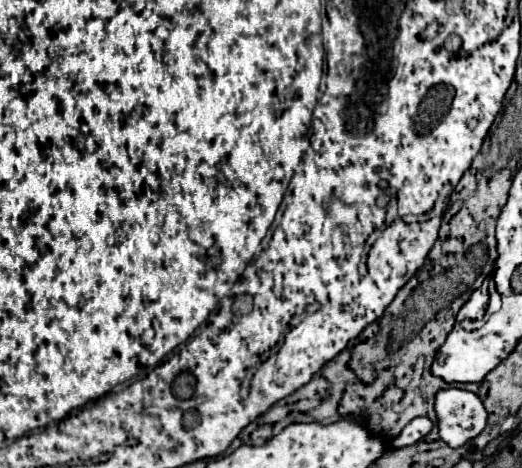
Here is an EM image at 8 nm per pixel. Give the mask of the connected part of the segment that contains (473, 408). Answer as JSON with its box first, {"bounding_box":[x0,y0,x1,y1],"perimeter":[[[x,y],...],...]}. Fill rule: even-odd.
{"bounding_box":[434,388,488,448],"perimeter":[[[446,388],[434,398],[438,434],[450,448],[460,448],[486,428],[488,412],[482,400],[468,390]]]}

